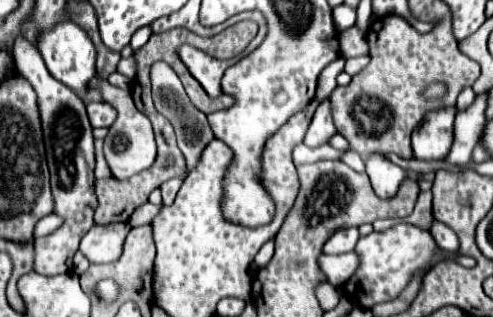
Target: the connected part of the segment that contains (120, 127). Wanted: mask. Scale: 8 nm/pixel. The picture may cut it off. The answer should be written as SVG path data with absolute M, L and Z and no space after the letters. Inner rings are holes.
M98 73L94 79L90 79L90 89L98 89L102 99L112 105L118 113L116 121L108 127L108 135L104 137L104 157L106 163L116 179L128 179L144 169L148 169L154 159L156 159L156 143L154 143L154 133L152 125L146 119L144 113L140 113L136 107L132 107L132 97L128 89L120 89L110 85L106 79L102 79Z

